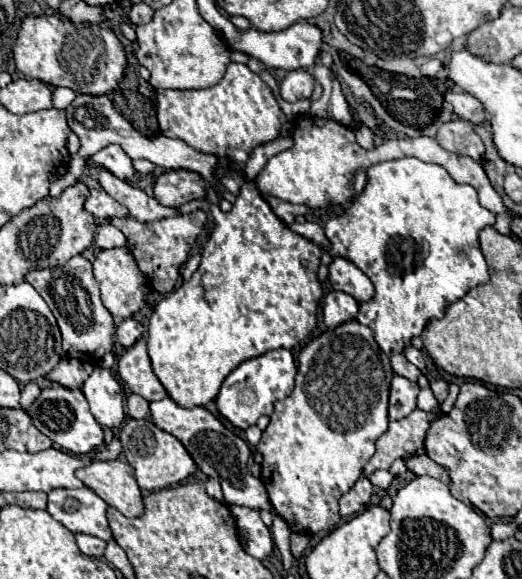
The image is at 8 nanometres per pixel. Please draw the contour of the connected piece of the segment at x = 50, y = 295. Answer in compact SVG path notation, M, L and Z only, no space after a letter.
M76 255L60 267L28 271L24 279L40 293L40 297L52 309L62 333L64 357L78 359L82 363L98 363L102 355L112 349L116 325L112 315L100 301L98 283L92 275L92 265L88 259L84 259L82 255Z

